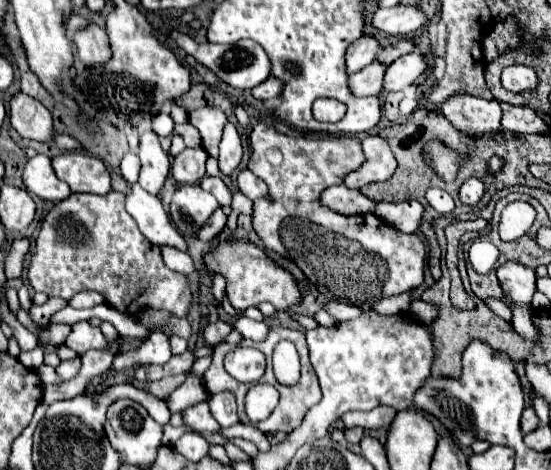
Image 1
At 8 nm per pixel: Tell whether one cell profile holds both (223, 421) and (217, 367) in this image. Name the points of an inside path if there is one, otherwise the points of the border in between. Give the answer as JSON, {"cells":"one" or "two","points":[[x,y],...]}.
{"cells":"two","points":[[210,393],[225,392],[225,390],[229,390],[233,394],[235,394],[235,398],[237,399],[237,414],[239,415],[239,422]]}

